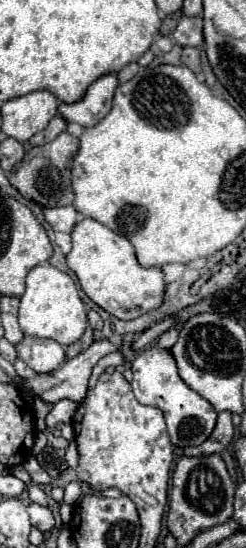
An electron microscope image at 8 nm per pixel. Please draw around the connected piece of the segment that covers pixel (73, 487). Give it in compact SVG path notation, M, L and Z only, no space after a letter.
M68 483L68 487L64 489L66 497L64 497L63 502L70 505L74 505L82 496L82 489L80 489L80 483Z

